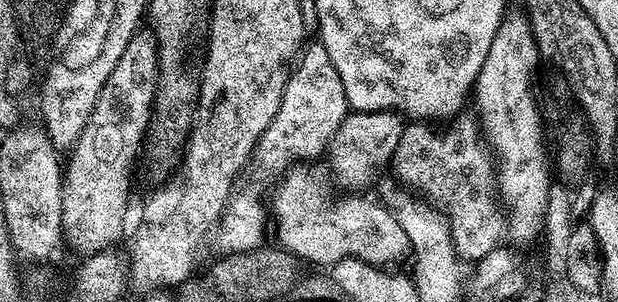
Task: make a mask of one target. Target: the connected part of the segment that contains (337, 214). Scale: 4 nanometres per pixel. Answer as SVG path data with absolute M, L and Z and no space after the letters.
M295 176L287 188L287 197L279 204L279 240L281 248L298 257L300 261L308 260L311 264L333 266L342 260L363 260L366 264L376 266L395 266L413 252L409 234L403 228L403 220L395 217L387 208L374 204L371 200L361 200L360 195L349 194L345 200L331 204L331 196L323 188L311 192L311 180L307 176Z

